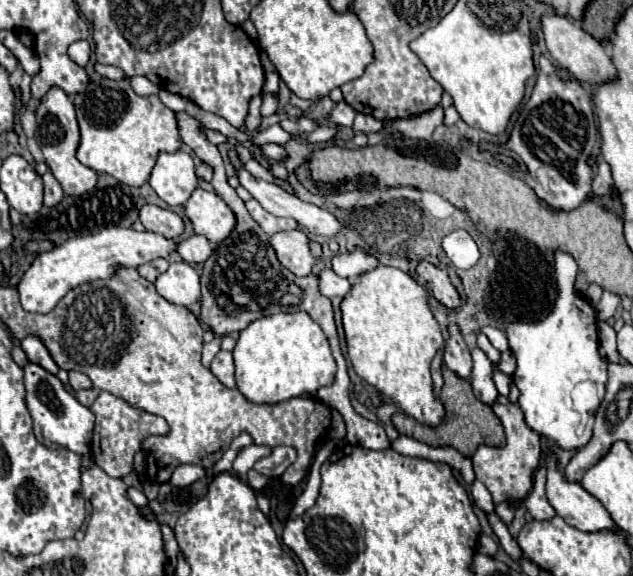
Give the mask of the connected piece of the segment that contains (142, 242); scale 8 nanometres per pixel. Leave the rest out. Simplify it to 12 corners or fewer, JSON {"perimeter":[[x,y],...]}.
{"perimeter":[[112,226],[40,252],[16,290],[48,314],[68,290],[166,258],[176,242]]}

